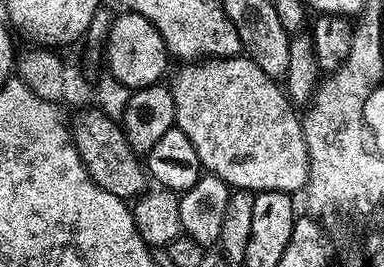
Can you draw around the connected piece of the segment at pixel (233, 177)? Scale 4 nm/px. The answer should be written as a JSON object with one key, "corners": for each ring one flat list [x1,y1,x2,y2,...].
{"corners":[[238,55,236,57,210,57,208,59,197,59,192,63,185,63,181,70,178,71,177,74,174,75,173,81,171,80,171,88,173,90,173,98,175,99,175,125,176,128,181,129,183,131,183,135,187,135,187,139,191,139,191,143,197,149,197,154,199,155,199,159,201,160,201,168,202,170,208,171,212,176,218,177,219,179,223,179,228,185,230,185,233,189,252,189,254,191,279,191,280,193,287,193,290,195,296,194,296,189,299,191,304,190,306,188,306,181,308,179,308,171,309,171,309,159,308,159,308,147,305,143,305,131,303,128,302,118,299,116,299,113,296,113,294,106,291,104,284,88,274,78,268,77,265,72,260,69,255,62,251,60,247,55]]}

